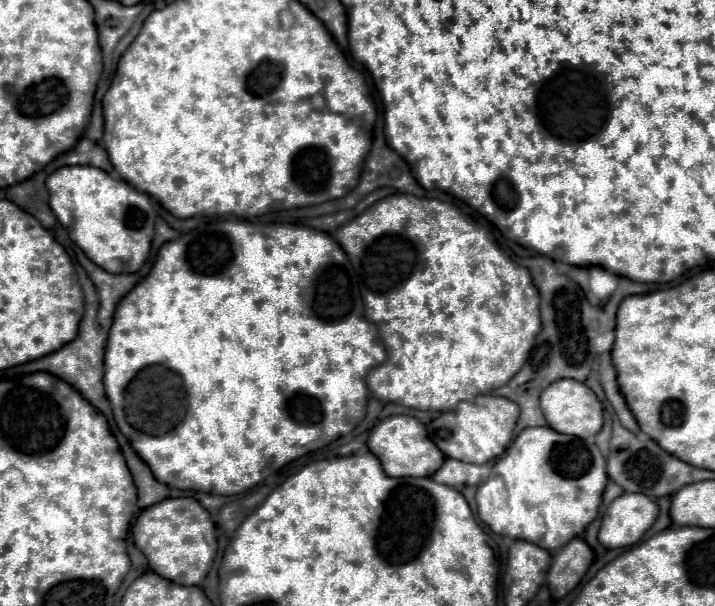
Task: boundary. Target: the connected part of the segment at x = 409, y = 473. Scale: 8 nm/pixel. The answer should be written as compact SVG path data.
M392 415L380 421L370 431L368 449L380 459L384 473L392 477L432 477L444 463L444 453L428 439L426 427L410 415Z

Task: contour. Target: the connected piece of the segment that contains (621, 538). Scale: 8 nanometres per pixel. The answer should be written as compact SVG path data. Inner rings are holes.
M624 493L614 499L602 517L598 541L606 549L630 547L642 539L658 515L654 499L636 493Z

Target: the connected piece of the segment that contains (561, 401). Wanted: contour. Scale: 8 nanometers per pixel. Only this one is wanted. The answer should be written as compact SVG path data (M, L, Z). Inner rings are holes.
M560 379L560 381L550 383L540 395L540 409L546 417L548 427L564 435L576 435L580 439L594 437L602 429L602 423L604 423L602 405L592 393L592 389L588 389L584 383L574 381L574 379Z

